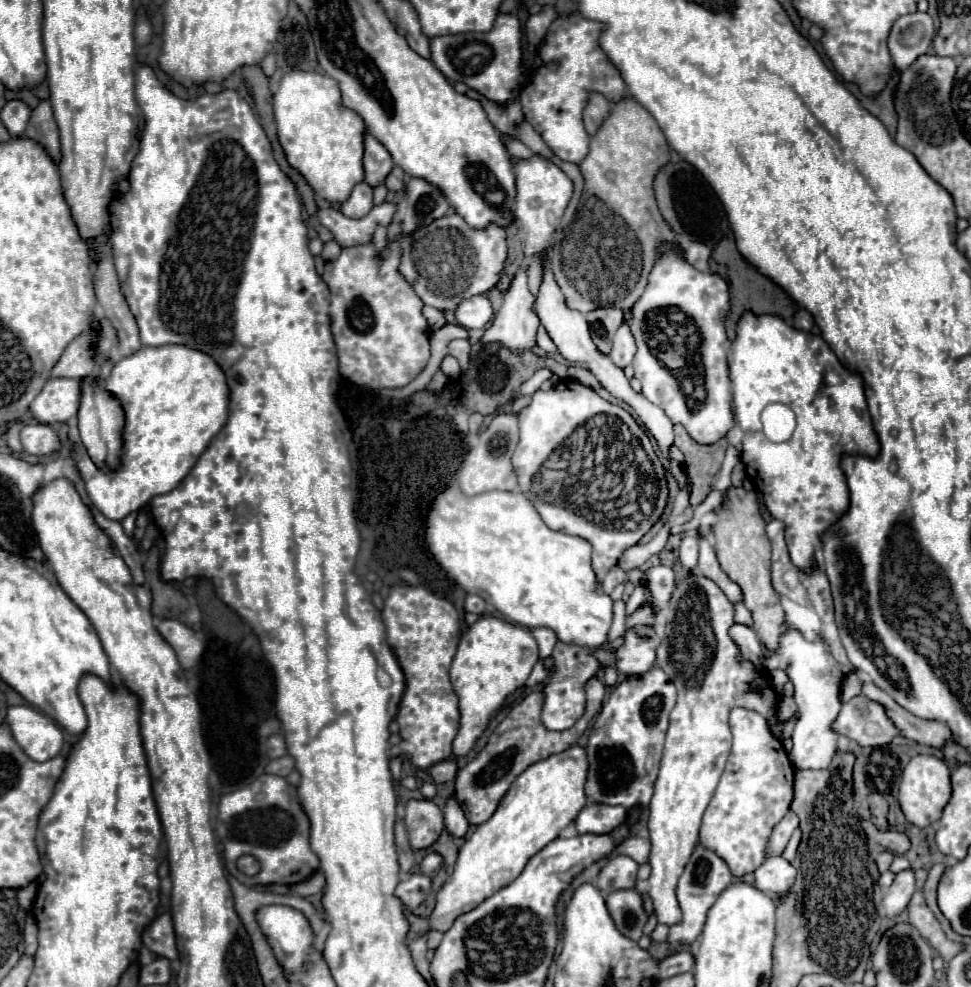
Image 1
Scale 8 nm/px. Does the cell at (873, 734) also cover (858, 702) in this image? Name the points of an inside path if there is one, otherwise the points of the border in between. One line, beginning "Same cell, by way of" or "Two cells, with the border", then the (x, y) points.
Same cell, by way of (867, 718)

